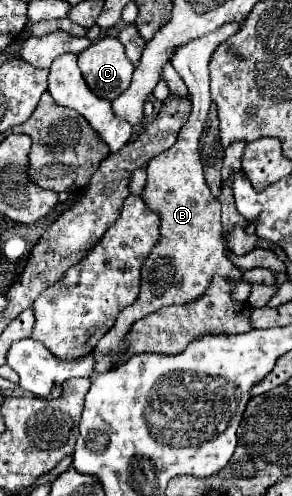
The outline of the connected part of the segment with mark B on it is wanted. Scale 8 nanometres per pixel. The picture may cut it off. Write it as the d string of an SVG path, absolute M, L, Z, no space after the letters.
M240 21L226 23L212 33L206 33L198 39L188 41L172 57L174 69L180 73L180 77L188 85L192 111L190 111L190 117L184 123L184 127L178 131L176 143L168 151L156 155L146 165L148 179L146 179L146 185L144 185L140 197L148 205L148 209L152 209L152 211L156 209L156 213L160 217L160 241L154 245L154 249L150 251L150 255L146 257L146 261L140 269L138 299L118 315L118 321L114 323L114 327L98 341L98 345L94 349L94 371L96 373L110 371L116 365L116 361L120 357L124 357L124 349L128 347L128 341L126 341L128 333L138 319L142 319L162 307L186 305L186 303L200 299L212 285L214 275L226 277L234 283L232 301L236 301L236 303L248 301L252 285L242 279L242 275L244 275L242 269L238 269L230 261L228 253L246 255L246 253L254 251L262 239L256 233L246 233L246 229L242 225L236 225L230 233L224 233L222 221L220 221L220 203L210 193L210 189L204 181L200 147L198 147L198 139L202 135L208 109L212 105L210 71L208 71L210 59L212 59L216 47L220 43L224 43L228 37L232 37L234 33L238 33L242 25L244 25L244 21L242 23Z

